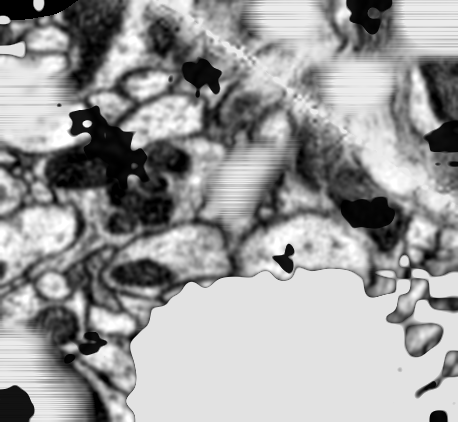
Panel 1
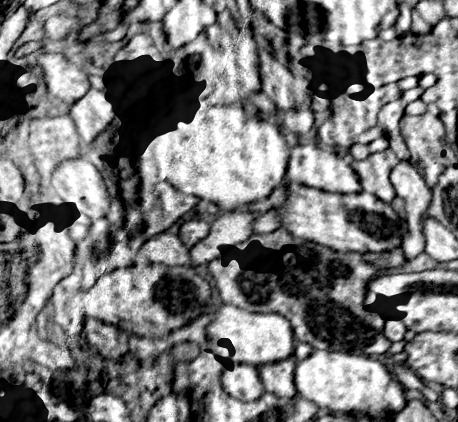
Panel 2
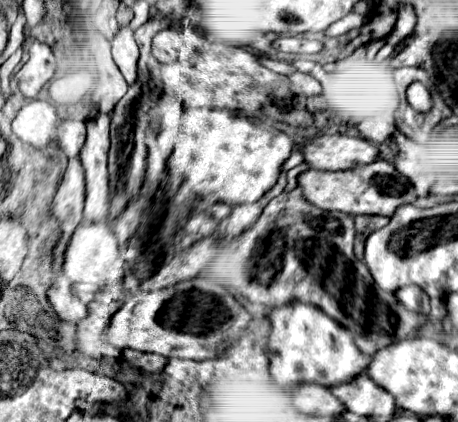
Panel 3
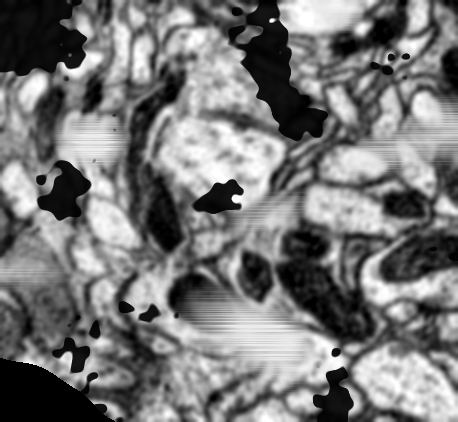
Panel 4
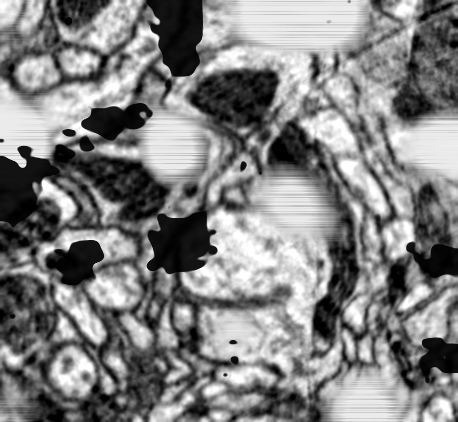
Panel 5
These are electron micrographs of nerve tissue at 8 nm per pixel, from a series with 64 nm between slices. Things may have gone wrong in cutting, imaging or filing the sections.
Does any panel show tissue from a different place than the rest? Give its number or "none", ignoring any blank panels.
none

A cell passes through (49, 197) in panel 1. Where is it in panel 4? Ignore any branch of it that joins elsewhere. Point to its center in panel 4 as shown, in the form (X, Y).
(400, 311)

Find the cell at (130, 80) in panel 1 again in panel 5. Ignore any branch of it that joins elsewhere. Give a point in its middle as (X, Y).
(76, 63)

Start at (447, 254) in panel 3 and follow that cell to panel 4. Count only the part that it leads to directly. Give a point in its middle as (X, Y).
(440, 269)

